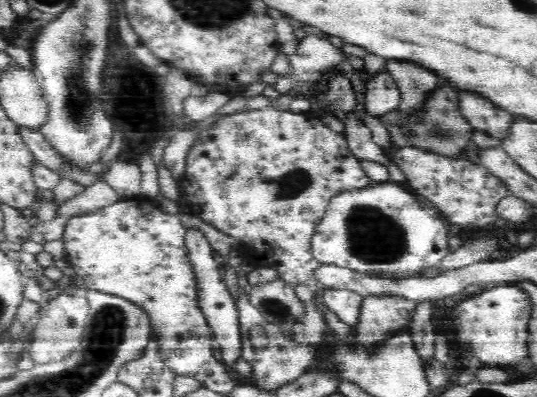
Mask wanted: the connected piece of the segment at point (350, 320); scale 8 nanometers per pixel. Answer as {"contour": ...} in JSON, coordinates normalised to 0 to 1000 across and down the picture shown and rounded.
{"contour":[[[601,725],[594,746],[600,766],[641,819],[659,826],[667,816],[678,756],[674,741],[650,725]]]}

